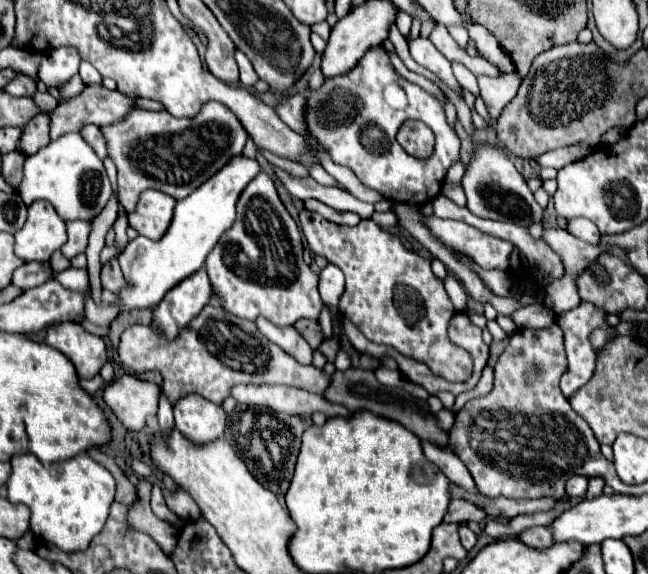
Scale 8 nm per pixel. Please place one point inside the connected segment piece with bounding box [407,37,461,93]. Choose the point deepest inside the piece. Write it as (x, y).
(422, 50)

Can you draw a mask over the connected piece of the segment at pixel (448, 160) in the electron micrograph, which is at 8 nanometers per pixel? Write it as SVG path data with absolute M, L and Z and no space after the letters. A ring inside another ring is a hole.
M383 45L371 47L355 69L341 77L327 79L319 91L307 93L307 125L313 137L329 149L333 161L353 169L365 185L385 193L387 197L401 197L401 201L423 205L441 193L447 169L459 161L459 137L447 125L441 105L421 87L399 77L387 61L391 59ZM387 83L397 83L405 91L407 105L403 109L387 105L383 95ZM335 93L341 93L347 99L345 109L333 109ZM407 119L419 119L435 133L435 151L427 159L411 157L397 143L395 133Z

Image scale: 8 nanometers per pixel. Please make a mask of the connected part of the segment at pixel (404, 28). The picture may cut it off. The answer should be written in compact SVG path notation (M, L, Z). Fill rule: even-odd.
M399 11L395 23L401 34L406 37L412 26L412 17L408 13Z

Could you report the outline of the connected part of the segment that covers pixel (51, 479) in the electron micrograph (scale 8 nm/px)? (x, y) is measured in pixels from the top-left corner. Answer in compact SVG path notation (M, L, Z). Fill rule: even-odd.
M23 453L13 457L11 467L13 473L7 481L7 499L31 509L31 531L63 551L87 549L109 517L109 507L115 497L113 475L89 455L77 455L69 461L45 465L33 453Z

